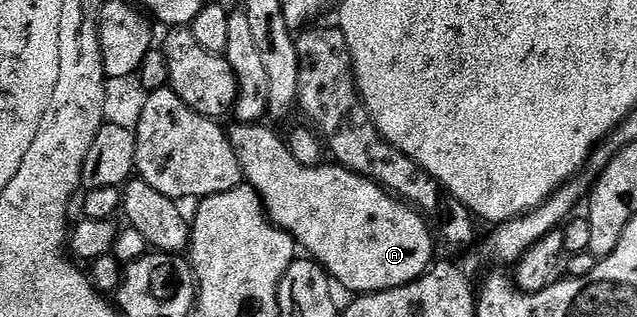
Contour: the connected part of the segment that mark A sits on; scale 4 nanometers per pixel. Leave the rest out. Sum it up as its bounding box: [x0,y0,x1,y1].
[228,123,436,294]

